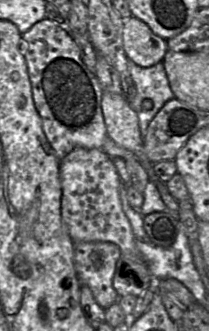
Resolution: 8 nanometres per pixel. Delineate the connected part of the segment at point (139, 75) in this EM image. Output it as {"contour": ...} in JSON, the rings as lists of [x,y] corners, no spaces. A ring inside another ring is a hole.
{"contour":[[[128,58],[128,69],[134,84],[134,95],[129,98],[128,102],[137,113],[144,146],[144,137],[149,123],[162,106],[175,98],[175,95],[170,88],[163,61],[145,68],[136,65]],[[144,99],[152,100],[151,109],[143,109]]]}

